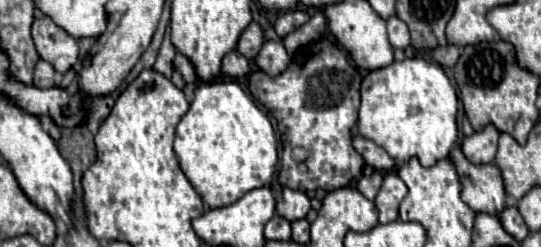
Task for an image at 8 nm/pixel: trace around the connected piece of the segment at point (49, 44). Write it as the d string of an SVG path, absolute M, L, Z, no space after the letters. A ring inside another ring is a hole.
M40 17L32 25L38 55L54 65L58 73L70 71L78 61L78 41L60 29L50 17Z

